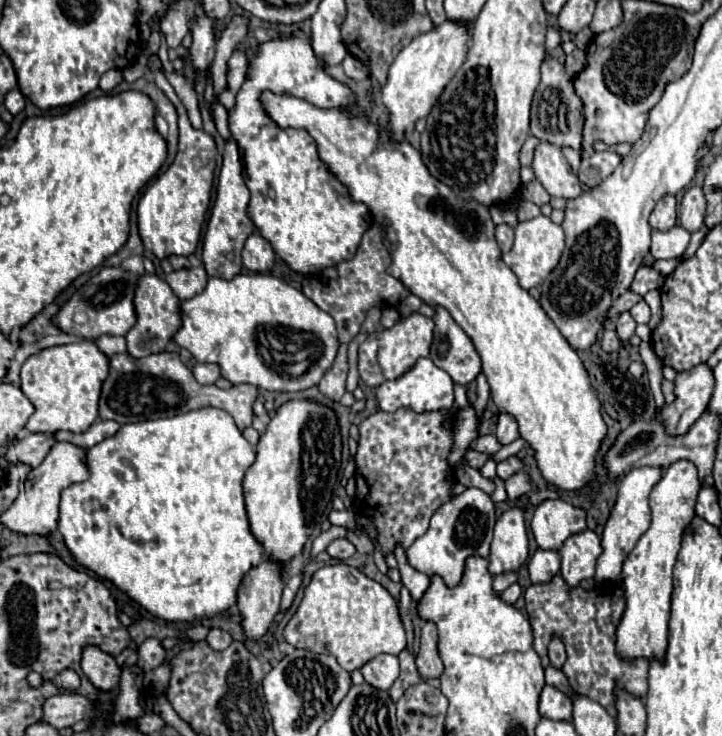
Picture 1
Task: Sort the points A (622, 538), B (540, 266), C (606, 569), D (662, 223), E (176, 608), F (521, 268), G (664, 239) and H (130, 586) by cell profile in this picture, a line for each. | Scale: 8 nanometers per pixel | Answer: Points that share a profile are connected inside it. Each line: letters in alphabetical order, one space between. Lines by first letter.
A C
B F
D
E H
G

